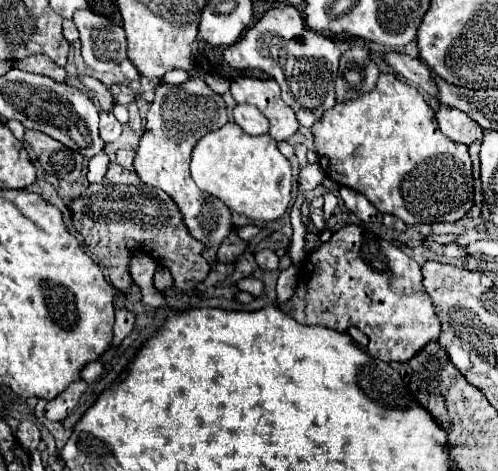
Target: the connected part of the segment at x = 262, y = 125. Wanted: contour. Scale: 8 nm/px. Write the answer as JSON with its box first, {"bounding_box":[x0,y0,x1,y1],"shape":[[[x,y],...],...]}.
{"bounding_box":[233,105,269,135],"shape":[[[237,105],[233,109],[233,119],[249,135],[261,135],[269,129],[269,121],[265,121],[265,117],[253,105]]]}

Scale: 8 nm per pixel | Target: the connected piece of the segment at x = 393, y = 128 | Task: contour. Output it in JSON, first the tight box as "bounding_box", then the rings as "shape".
{"bounding_box":[311,73,473,225],"shape":[[[381,73],[377,79],[377,87],[365,97],[359,97],[357,101],[347,101],[345,105],[335,103],[311,127],[311,133],[325,177],[343,187],[351,187],[363,193],[381,213],[395,215],[407,225],[441,221],[453,223],[465,217],[473,205],[471,159],[467,147],[449,141],[439,131],[435,111],[427,105],[419,91],[391,73]]]}

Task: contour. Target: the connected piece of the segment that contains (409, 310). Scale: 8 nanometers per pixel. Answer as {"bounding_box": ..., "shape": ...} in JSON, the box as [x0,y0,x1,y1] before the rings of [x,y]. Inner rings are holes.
{"bounding_box":[281,225,441,363],"shape":[[[347,225],[333,233],[331,241],[321,245],[311,253],[301,271],[295,295],[281,305],[299,323],[325,325],[335,331],[347,331],[347,327],[357,327],[369,337],[369,353],[387,363],[405,363],[415,357],[429,341],[439,339],[441,323],[433,311],[429,295],[421,289],[421,269],[411,261],[399,247],[379,239],[377,235],[365,231],[359,225]]]}

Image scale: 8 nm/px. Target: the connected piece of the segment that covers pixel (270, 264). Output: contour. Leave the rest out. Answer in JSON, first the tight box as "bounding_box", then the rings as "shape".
{"bounding_box":[255,249,279,271],"shape":[[[261,249],[255,253],[255,261],[265,271],[275,271],[279,267],[279,257],[271,249]]]}

